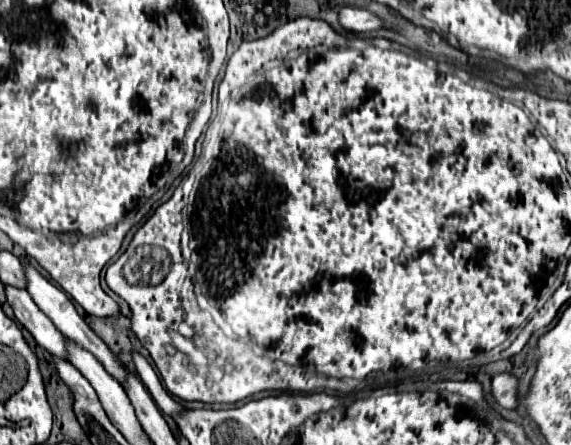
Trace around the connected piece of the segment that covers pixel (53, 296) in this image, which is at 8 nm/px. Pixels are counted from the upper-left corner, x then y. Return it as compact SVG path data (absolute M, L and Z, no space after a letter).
M21 261L23 263L23 273L25 273L25 281L27 281L27 293L31 295L31 299L37 303L37 307L55 323L55 327L67 337L67 339L71 339L71 341L75 341L75 343L79 343L79 345L83 345L87 351L91 351L103 365L105 365L105 369L119 381L119 383L123 383L123 367L117 363L117 359L111 355L111 351L109 351L109 347L91 331L91 327L83 321L83 317L75 311L75 305L69 301L69 297L57 287L57 285L53 285L49 279L45 279L29 261Z

